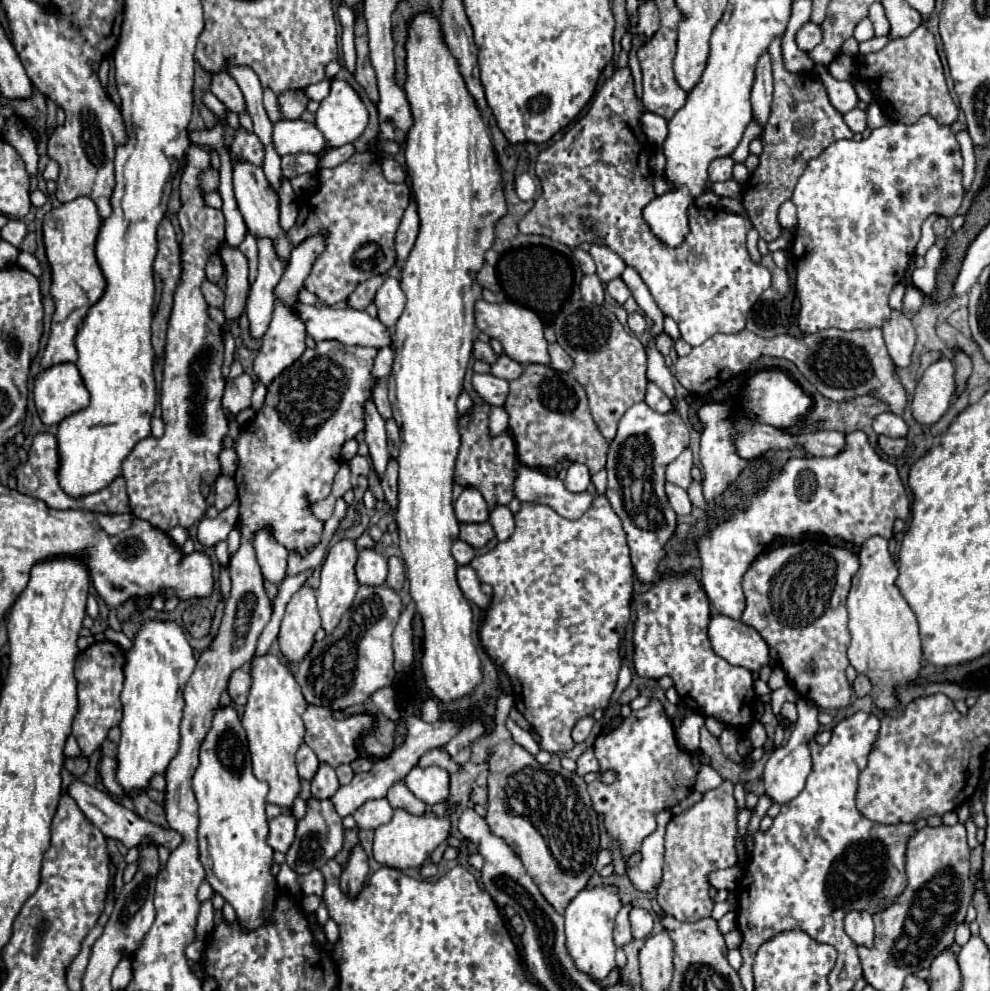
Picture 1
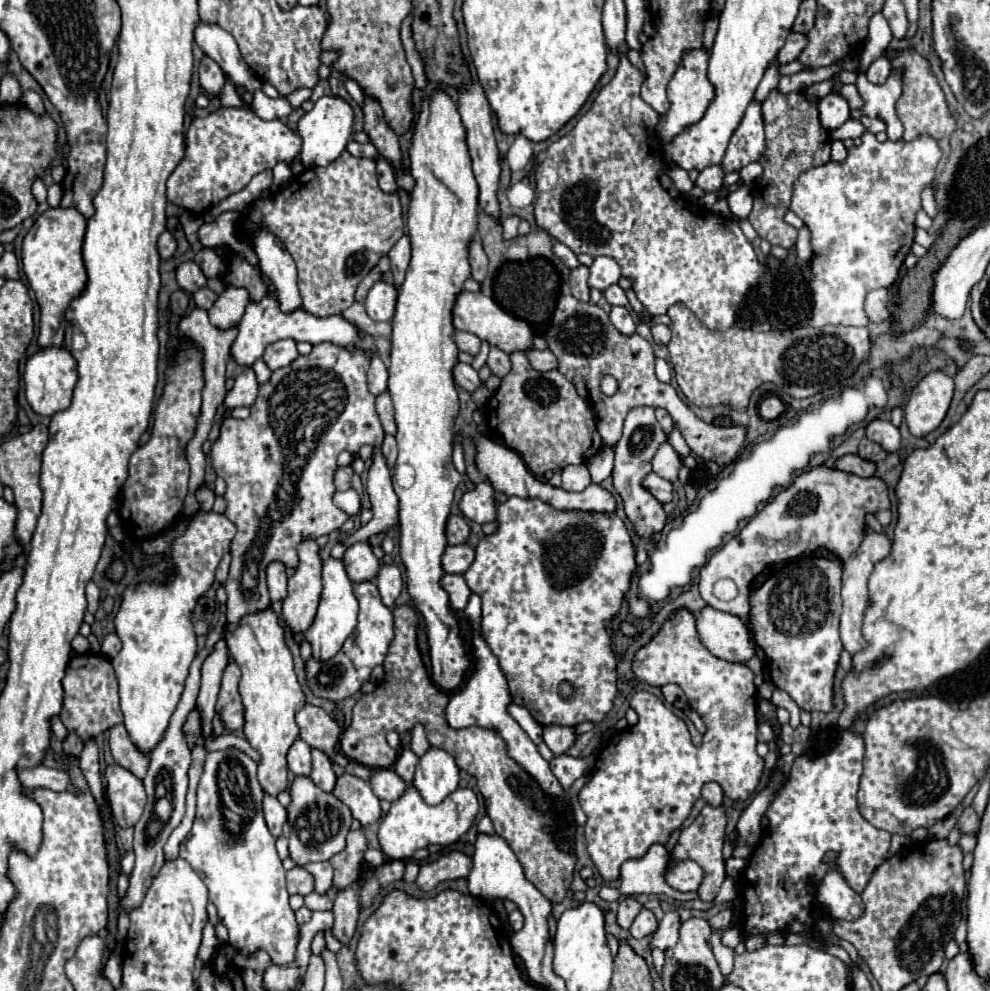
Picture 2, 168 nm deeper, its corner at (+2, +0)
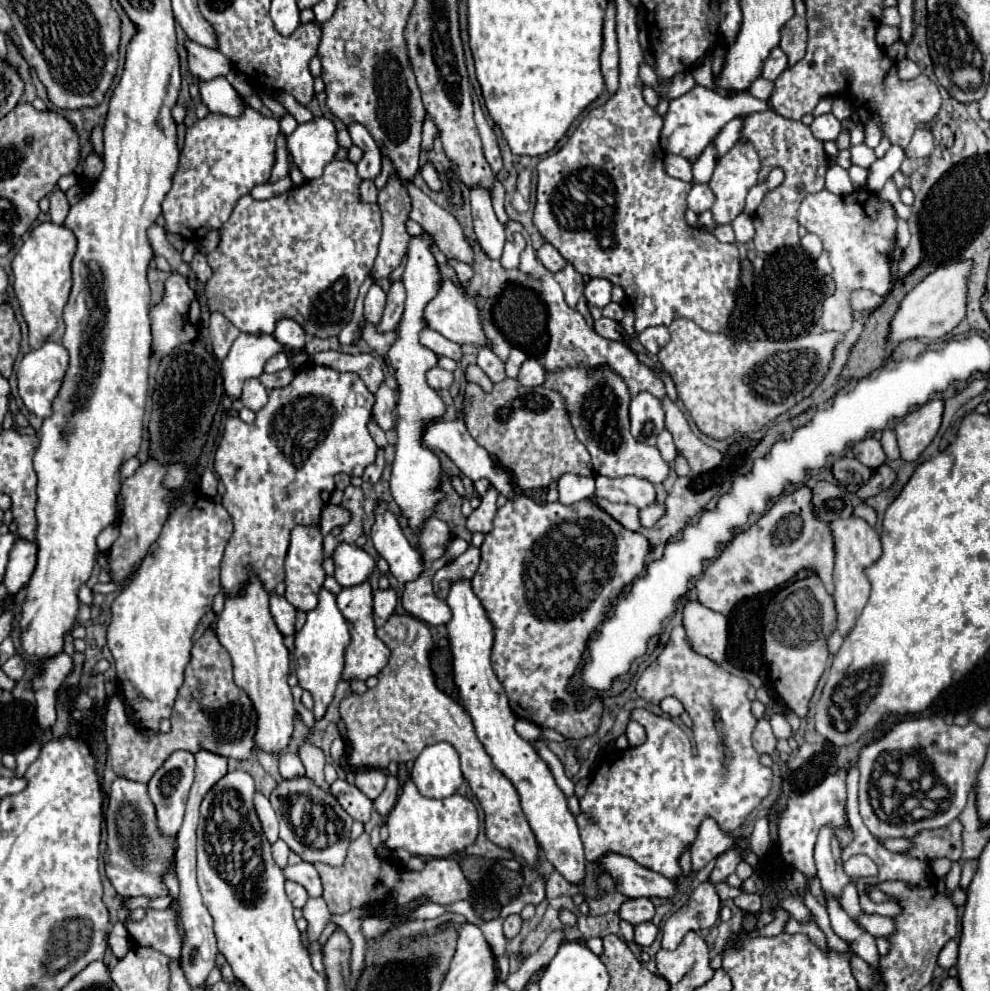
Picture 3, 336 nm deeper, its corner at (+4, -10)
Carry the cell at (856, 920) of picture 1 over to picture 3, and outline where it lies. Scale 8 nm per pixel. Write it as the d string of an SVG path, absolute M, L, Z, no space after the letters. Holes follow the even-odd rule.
M824 827L818 835L816 849L814 849L814 859L816 859L816 869L818 869L818 879L822 883L822 893L824 897L834 897L840 901L842 889L850 883L850 877L842 869L840 861L842 849L838 847L836 835L830 827Z

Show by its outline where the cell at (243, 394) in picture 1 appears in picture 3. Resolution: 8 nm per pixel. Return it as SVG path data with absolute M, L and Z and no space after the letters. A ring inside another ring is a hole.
M248 379L248 381L244 383L240 401L244 403L246 409L250 409L250 411L260 411L260 409L266 405L266 401L268 401L268 391L262 387L262 383L260 383L258 379Z

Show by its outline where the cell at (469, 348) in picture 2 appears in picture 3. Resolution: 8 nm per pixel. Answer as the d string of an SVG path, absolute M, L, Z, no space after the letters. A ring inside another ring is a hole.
M424 329L420 335L420 343L428 349L432 349L436 355L444 355L450 357L454 361L462 359L462 347L450 339L446 339L444 335L432 331L432 329Z

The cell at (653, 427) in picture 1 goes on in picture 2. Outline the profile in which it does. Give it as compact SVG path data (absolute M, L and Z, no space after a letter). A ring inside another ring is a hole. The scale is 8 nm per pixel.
M634 407L626 421L624 421L624 433L620 437L620 441L614 445L614 489L618 491L618 495L624 501L624 511L628 515L628 519L632 521L636 533L642 539L650 539L656 531L662 531L666 525L666 513L662 509L662 503L658 503L650 493L646 493L646 489L642 489L642 477L646 473L650 473L650 457L654 455L654 449L658 449L658 445L662 441L668 441L666 433L662 433L662 427L656 421L654 409L652 407Z

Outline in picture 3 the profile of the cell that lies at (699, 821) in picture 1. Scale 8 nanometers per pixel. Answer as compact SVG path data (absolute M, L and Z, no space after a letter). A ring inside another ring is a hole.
M708 881L700 883L688 901L664 923L662 949L674 951L688 931L710 929L720 915L720 897Z

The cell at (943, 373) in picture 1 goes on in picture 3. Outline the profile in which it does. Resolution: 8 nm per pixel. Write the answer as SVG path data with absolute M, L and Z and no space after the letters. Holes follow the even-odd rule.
M932 399L922 407L910 411L904 419L896 423L896 437L900 447L900 457L904 461L916 461L920 453L936 437L944 413L944 401Z

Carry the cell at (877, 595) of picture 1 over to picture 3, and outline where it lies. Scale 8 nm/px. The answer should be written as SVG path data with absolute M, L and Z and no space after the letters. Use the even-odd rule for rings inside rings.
M848 517L848 519L836 519L830 523L832 525L832 535L834 535L834 547L836 547L836 567L834 567L834 601L836 601L836 611L838 611L838 631L842 637L852 631L856 625L856 619L860 611L864 609L868 597L870 597L870 583L864 571L876 563L882 555L882 545L878 533L860 517Z

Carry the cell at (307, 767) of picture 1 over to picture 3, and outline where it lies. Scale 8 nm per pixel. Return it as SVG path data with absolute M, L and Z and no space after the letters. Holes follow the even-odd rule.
M282 753L280 755L280 775L284 779L304 777L304 765L296 753Z

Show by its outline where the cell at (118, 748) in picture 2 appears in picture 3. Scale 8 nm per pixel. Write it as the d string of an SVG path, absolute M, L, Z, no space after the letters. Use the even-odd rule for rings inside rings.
M208 629L192 647L192 659L184 671L184 685L178 691L174 711L170 715L172 731L158 733L144 739L136 727L128 721L124 713L124 703L120 697L112 697L106 713L106 743L110 751L112 769L118 777L130 781L148 783L156 769L178 749L196 753L198 749L208 749L222 757L248 759L254 749L256 733L256 713L248 695L236 687L232 679L232 661L228 651L220 645L216 635Z

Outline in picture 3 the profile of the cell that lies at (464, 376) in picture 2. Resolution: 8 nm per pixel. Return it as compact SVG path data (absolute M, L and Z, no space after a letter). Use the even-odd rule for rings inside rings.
M434 367L428 371L428 385L434 389L448 389L454 383L454 373L442 369L442 367Z

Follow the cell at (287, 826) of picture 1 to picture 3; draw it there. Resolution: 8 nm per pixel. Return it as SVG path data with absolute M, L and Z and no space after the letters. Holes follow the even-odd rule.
M256 793L254 807L256 807L256 813L260 817L264 835L268 837L270 843L276 843L276 839L278 839L278 819L276 819L276 811L272 809L270 801L262 793Z

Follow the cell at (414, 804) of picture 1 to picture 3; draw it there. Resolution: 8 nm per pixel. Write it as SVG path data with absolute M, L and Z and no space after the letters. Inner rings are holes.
M378 769L356 771L356 787L372 801L376 799L376 795L380 795L380 791L384 791L384 783L386 783L386 773Z

